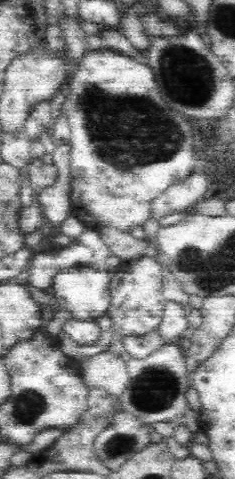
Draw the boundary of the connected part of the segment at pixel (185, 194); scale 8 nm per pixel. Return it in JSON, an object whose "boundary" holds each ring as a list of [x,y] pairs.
{"boundary":[[[196,168],[184,183],[173,184],[168,191],[152,202],[152,217],[159,220],[167,214],[181,214],[183,210],[189,210],[196,202],[201,201],[201,198],[205,198],[207,186],[207,177]]]}

